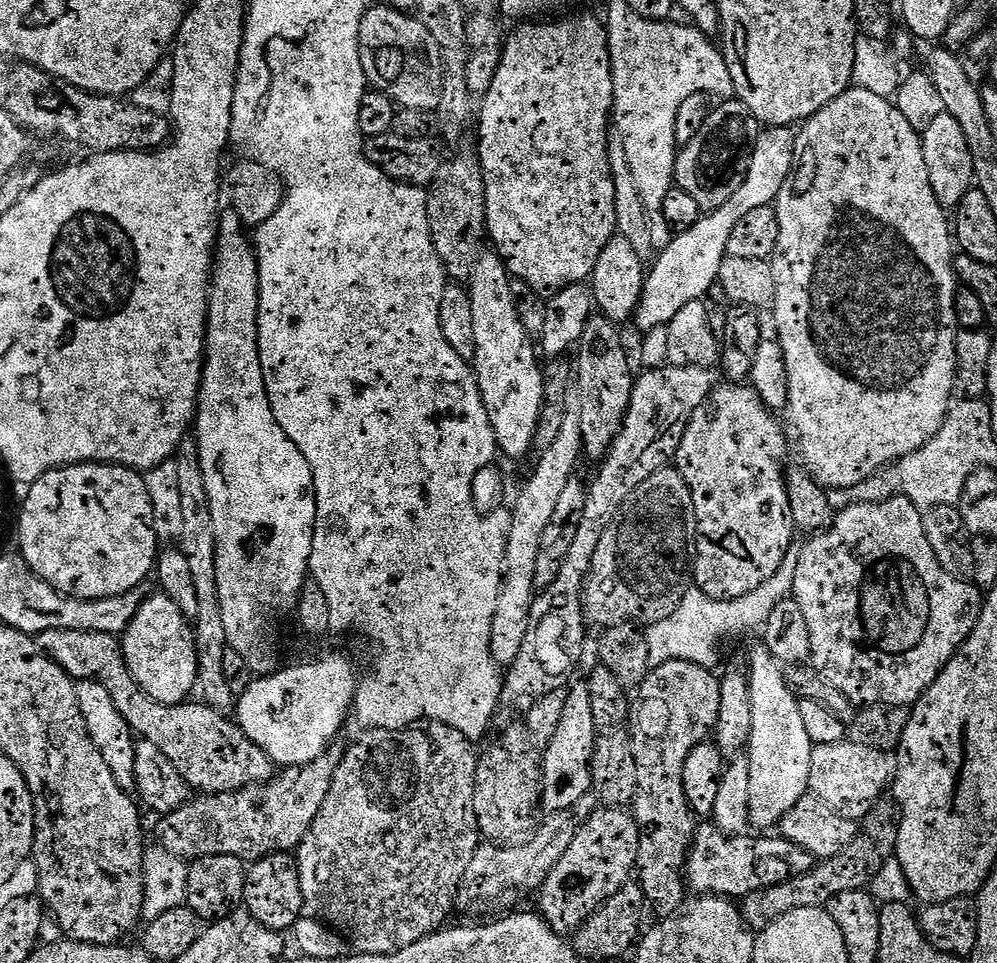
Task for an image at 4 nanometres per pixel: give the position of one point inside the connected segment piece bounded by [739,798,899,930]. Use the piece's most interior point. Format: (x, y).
(852, 870)

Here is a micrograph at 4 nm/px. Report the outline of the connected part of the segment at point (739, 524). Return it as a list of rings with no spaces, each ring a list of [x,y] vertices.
[[[724,382],[720,388],[713,387],[712,392],[708,396],[708,400],[700,409],[694,413],[691,422],[686,426],[685,436],[682,438],[681,445],[678,446],[676,457],[674,459],[674,468],[689,486],[689,490],[693,494],[693,502],[697,512],[697,528],[700,533],[701,559],[703,564],[694,571],[694,584],[708,592],[710,598],[724,600],[739,598],[742,594],[748,594],[752,590],[756,590],[758,586],[766,582],[775,575],[775,572],[782,566],[783,559],[786,558],[787,551],[793,540],[797,539],[798,529],[796,527],[796,518],[792,514],[790,506],[789,485],[784,485],[784,468],[780,465],[780,459],[788,452],[788,440],[784,437],[784,428],[775,420],[773,410],[764,404],[758,393],[747,383],[731,383]]]

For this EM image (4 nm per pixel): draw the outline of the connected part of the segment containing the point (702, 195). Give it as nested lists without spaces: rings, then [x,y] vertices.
[[[728,98],[717,104],[720,105],[701,122],[692,141],[679,149],[676,158],[675,187],[686,190],[704,214],[726,206],[726,202],[734,198],[750,170],[752,151],[762,131],[761,124],[741,100]]]

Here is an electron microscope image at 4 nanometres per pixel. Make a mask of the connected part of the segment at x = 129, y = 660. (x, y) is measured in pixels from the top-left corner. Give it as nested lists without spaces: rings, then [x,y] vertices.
[[[165,594],[149,595],[142,602],[134,622],[122,633],[124,661],[130,674],[160,704],[182,704],[189,699],[192,691],[198,688],[199,658],[196,655],[196,634],[190,620],[184,616],[175,601]]]

